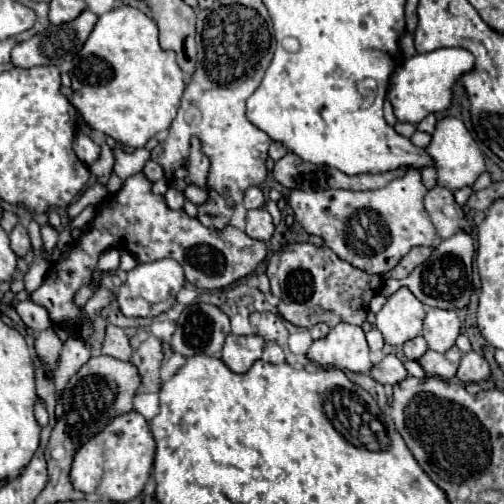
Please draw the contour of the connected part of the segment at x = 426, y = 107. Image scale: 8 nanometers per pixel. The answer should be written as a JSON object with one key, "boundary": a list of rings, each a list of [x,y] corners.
{"boundary":[[[438,48],[404,60],[390,76],[388,100],[400,122],[418,124],[428,112],[442,112],[452,102],[452,84],[474,68],[474,56],[464,48]]]}

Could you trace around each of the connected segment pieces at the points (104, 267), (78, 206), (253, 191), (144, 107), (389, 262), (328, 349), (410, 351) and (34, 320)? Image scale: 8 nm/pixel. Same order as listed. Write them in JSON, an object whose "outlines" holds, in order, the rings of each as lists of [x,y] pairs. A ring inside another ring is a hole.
{"outlines":[[[[110,248],[106,250],[102,256],[100,256],[100,262],[98,262],[98,270],[102,272],[116,272],[120,264],[120,252],[116,248]]],[[[94,184],[94,186],[90,186],[72,206],[68,206],[68,216],[70,216],[70,220],[78,214],[78,212],[82,212],[88,204],[92,204],[92,206],[96,206],[96,204],[100,204],[104,198],[108,196],[108,190],[106,190],[106,186],[102,186],[102,184]]],[[[248,188],[244,194],[244,208],[262,208],[264,206],[264,196],[260,188]]],[[[120,6],[100,16],[98,24],[94,26],[94,32],[88,36],[86,44],[82,46],[82,52],[78,52],[74,60],[70,78],[70,104],[82,114],[84,122],[90,124],[90,128],[100,130],[106,136],[112,136],[116,142],[132,148],[142,148],[158,132],[170,128],[186,86],[184,72],[180,70],[174,52],[162,50],[158,46],[158,28],[154,20],[132,6]]],[[[416,170],[392,180],[380,190],[288,190],[288,204],[308,234],[320,236],[338,258],[370,274],[384,274],[414,246],[434,246],[438,240],[434,224],[422,206],[426,186]]],[[[338,324],[328,332],[328,336],[314,340],[308,348],[306,356],[320,366],[334,366],[340,370],[352,372],[368,372],[372,362],[368,358],[366,336],[360,326],[354,324]]],[[[416,336],[416,338],[408,340],[402,348],[404,348],[406,358],[410,358],[410,360],[418,360],[418,358],[428,350],[428,344],[426,344],[424,336]]],[[[24,300],[24,302],[18,302],[16,304],[16,312],[18,316],[22,318],[22,322],[32,328],[34,332],[42,332],[46,328],[52,328],[52,320],[50,320],[50,314],[44,306],[32,302],[32,300]]]]}

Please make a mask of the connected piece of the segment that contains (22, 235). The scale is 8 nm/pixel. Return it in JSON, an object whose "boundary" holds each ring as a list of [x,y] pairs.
{"boundary":[[[18,224],[12,232],[10,232],[10,248],[14,250],[14,254],[16,256],[26,256],[28,252],[30,252],[30,236],[28,236],[28,230],[22,226],[22,224]]]}

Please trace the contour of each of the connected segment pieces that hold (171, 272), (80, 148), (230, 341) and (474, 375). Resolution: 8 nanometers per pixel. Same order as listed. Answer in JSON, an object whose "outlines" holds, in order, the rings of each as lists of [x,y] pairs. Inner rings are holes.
{"outlines":[[[[156,260],[150,264],[138,264],[138,268],[130,270],[126,276],[126,282],[118,288],[116,302],[124,316],[158,316],[166,312],[174,302],[180,288],[186,284],[182,266],[176,260]]],[[[78,134],[78,138],[74,140],[74,152],[76,152],[76,156],[78,156],[86,166],[90,166],[92,162],[98,160],[98,156],[100,156],[100,146],[92,144],[92,140],[90,140],[88,136]]],[[[228,334],[222,350],[222,362],[236,374],[244,374],[260,360],[264,350],[264,340],[260,336],[234,336]]],[[[474,350],[462,354],[462,360],[460,360],[460,366],[458,366],[458,372],[456,376],[468,384],[468,382],[480,382],[480,380],[486,380],[490,376],[490,368],[488,368],[488,362]]]]}

